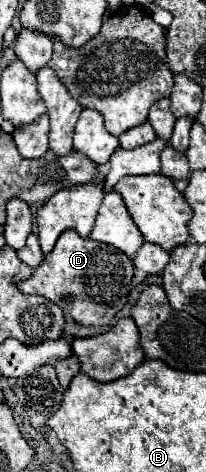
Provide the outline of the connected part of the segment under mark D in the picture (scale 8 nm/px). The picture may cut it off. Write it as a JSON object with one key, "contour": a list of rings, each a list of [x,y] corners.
{"contour":[[[67,230],[59,236],[53,252],[47,254],[41,266],[33,270],[31,278],[17,286],[25,294],[45,296],[55,302],[65,316],[71,316],[85,326],[105,326],[127,304],[131,274],[135,270],[131,266],[131,258],[121,250],[91,238],[81,238],[75,230]]]}

